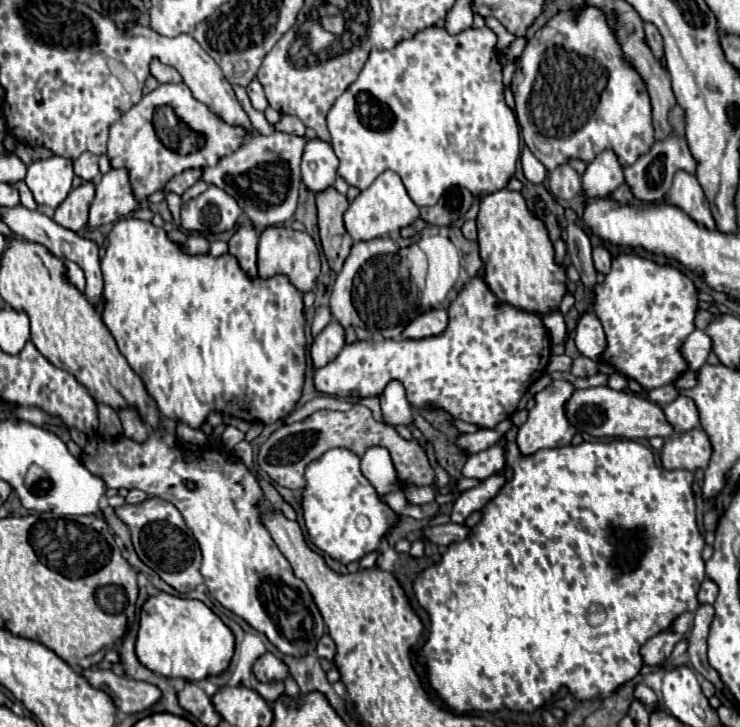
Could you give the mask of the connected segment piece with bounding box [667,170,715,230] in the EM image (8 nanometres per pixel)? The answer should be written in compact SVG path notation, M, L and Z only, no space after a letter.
M679 170L673 178L673 186L667 194L667 200L673 206L679 206L685 214L689 214L689 218L693 218L697 224L705 226L707 230L715 228L715 220L709 208L709 200L697 180L695 174L683 172Z

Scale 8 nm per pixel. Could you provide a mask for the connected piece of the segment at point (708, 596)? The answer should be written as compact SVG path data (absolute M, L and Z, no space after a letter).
M705 578L705 582L701 584L701 590L699 590L699 596L697 596L697 598L699 598L701 604L705 604L705 602L713 604L715 598L717 598L717 594L719 594L719 586L717 586L713 580Z

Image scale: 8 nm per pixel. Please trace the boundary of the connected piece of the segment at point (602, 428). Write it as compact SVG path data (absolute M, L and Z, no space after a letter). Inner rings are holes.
M607 386L575 390L565 410L569 414L569 422L573 422L577 432L587 432L589 436L595 438L611 436L611 438L637 440L637 438L655 438L655 436L669 438L675 434L675 428L667 422L661 406L635 392L611 390Z

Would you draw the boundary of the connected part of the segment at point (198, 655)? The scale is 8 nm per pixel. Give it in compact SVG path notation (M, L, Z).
M161 592L151 596L141 608L135 650L139 662L151 672L193 682L219 676L227 670L235 650L235 634L203 602Z

